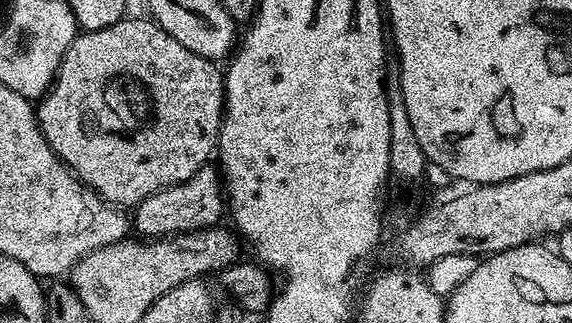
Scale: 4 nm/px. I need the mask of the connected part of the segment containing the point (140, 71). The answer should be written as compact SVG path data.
M124 17L109 25L105 29L96 31L83 31L76 34L75 39L69 45L65 57L59 66L59 72L55 74L55 80L46 95L37 103L37 114L39 116L39 128L49 141L53 153L76 175L86 187L91 188L97 194L106 199L112 205L118 205L123 209L134 208L135 204L141 202L145 197L157 193L165 187L172 187L183 183L193 173L199 171L200 167L212 158L219 142L219 128L223 125L223 76L224 72L219 71L212 60L205 57L197 57L197 53L189 53L181 41L173 41L165 29L156 25L155 20L150 17L144 19L130 19Z

